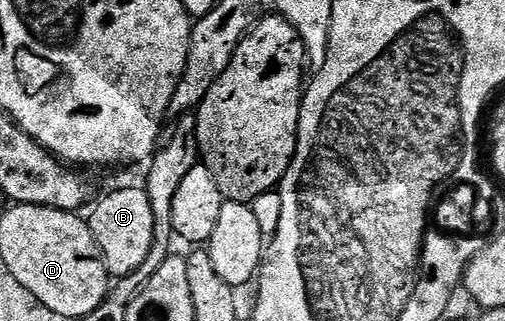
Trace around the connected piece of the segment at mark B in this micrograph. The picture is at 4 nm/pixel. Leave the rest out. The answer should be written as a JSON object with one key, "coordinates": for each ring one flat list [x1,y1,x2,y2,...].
{"coordinates":[[137,186,117,188,99,200,92,205,93,213,87,216,89,229,95,238,97,249,101,251,101,259,104,260,110,277,127,276,141,266,151,249,154,231,151,198,147,198,144,187]]}

